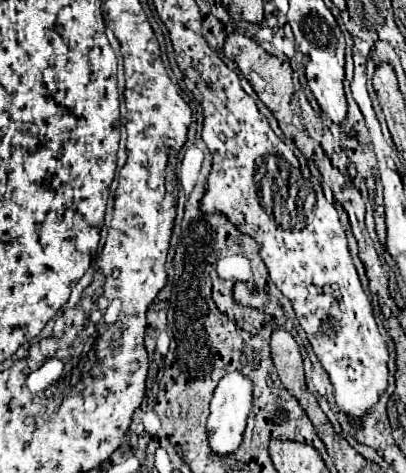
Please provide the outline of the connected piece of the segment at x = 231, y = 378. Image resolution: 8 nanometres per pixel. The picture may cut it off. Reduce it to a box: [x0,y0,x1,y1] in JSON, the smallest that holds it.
[207,371,253,457]

